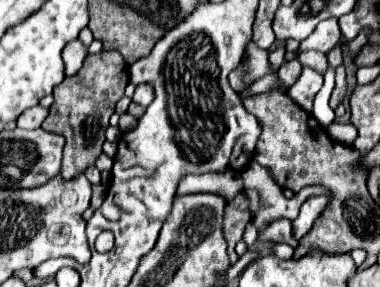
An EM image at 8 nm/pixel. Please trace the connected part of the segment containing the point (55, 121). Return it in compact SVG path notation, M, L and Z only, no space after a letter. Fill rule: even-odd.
M102 50L98 54L88 54L84 66L74 74L64 78L62 84L54 88L54 104L44 120L42 128L62 134L66 138L64 160L62 160L62 180L74 180L84 174L96 158L102 154L102 144L106 142L108 120L114 114L116 102L124 96L128 84L128 64L116 50Z

